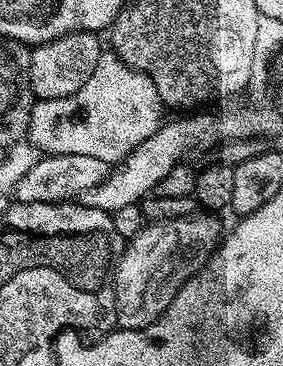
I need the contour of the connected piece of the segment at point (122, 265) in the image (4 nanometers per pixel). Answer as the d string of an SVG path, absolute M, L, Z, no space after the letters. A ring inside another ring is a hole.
M200 211L194 217L178 217L168 221L147 223L135 237L126 242L125 248L120 252L113 266L118 328L140 329L153 323L167 310L169 303L173 303L177 291L187 282L187 278L197 272L218 249L221 232L219 233L219 221L215 217L218 216Z

